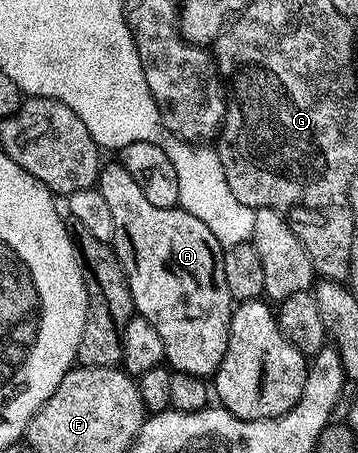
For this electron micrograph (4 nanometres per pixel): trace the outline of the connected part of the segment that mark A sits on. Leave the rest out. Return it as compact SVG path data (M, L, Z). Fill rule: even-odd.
M104 163L99 170L97 187L105 202L109 202L109 211L113 214L113 247L127 276L135 312L153 322L153 330L157 330L161 346L165 346L166 363L177 372L214 377L221 358L225 358L233 311L229 286L225 286L223 244L213 238L209 226L205 226L201 218L193 218L193 214L184 208L153 206L121 163Z

